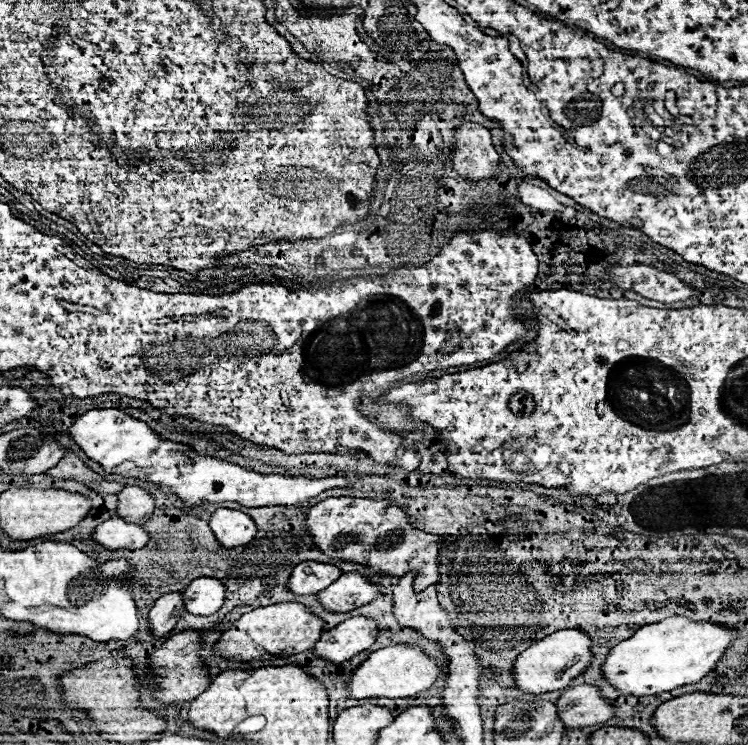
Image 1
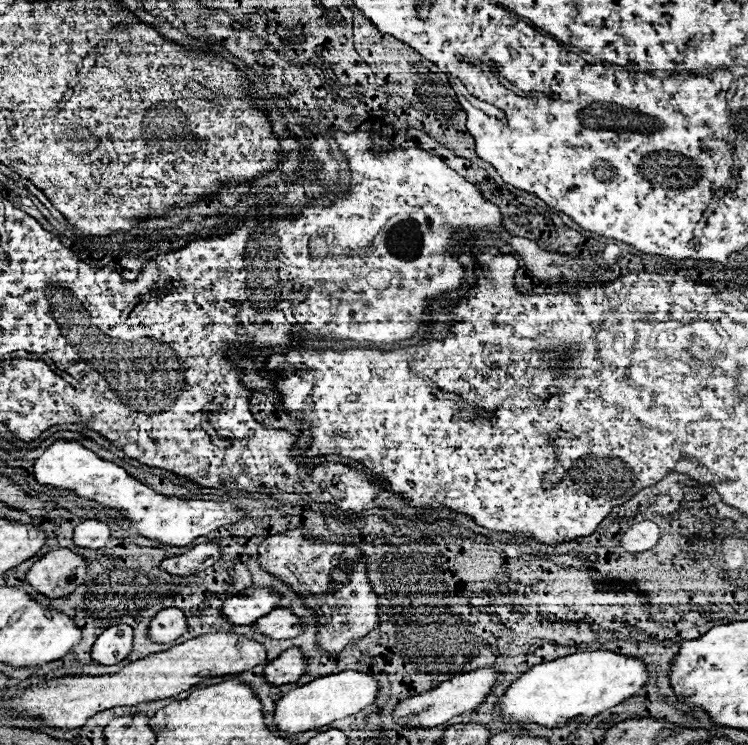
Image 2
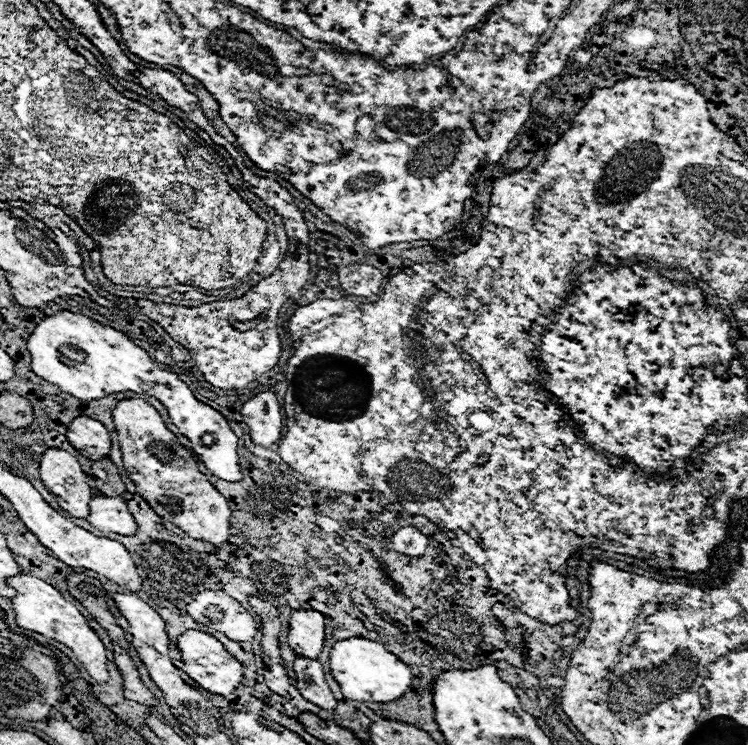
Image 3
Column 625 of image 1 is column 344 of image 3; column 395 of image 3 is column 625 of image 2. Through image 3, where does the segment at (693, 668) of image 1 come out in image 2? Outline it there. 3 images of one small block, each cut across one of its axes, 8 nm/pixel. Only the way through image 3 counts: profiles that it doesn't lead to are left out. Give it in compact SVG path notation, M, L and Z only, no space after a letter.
M610 650L578 652L578 654L558 658L558 660L536 664L530 670L526 670L516 682L510 684L502 702L498 702L496 714L502 716L502 722L508 722L508 718L510 718L510 722L536 722L536 724L542 724L546 728L560 728L560 726L574 722L578 716L592 718L592 716L600 714L602 710L618 706L620 702L638 694L638 690L648 684L648 678L650 678L648 664L640 658L616 654Z

